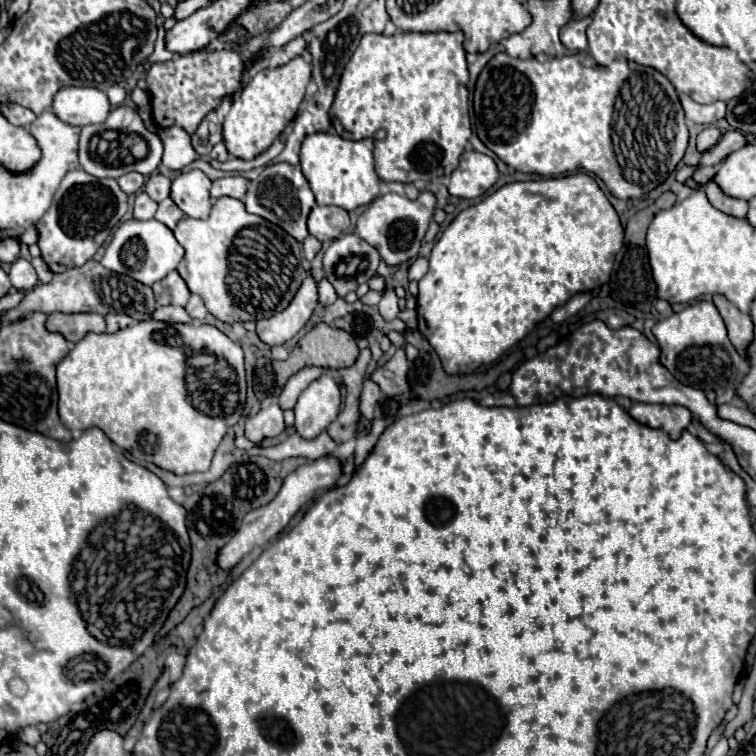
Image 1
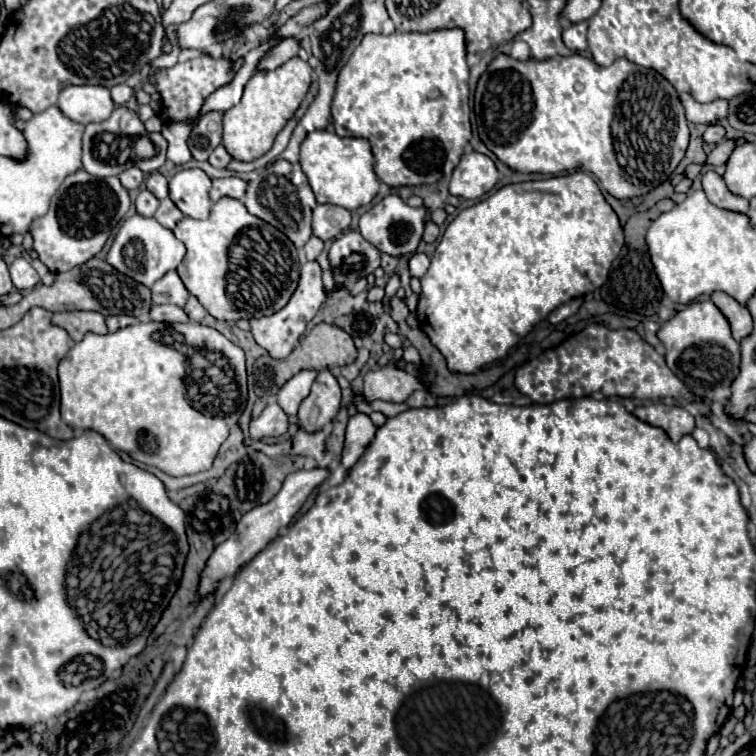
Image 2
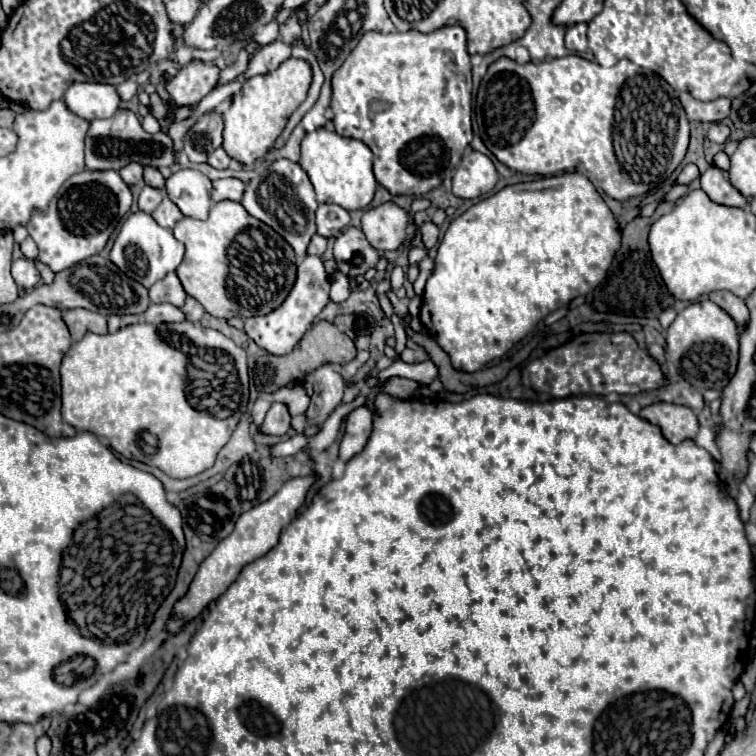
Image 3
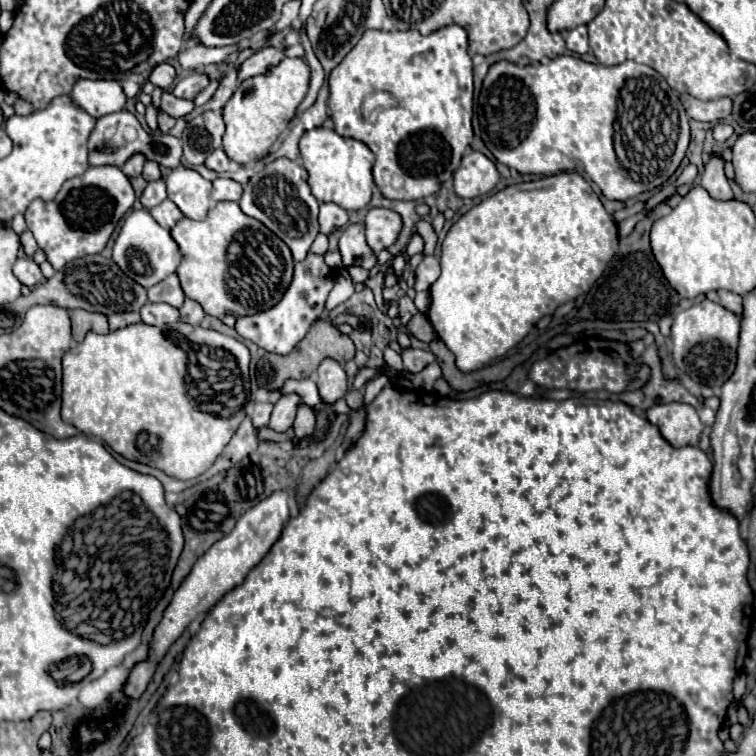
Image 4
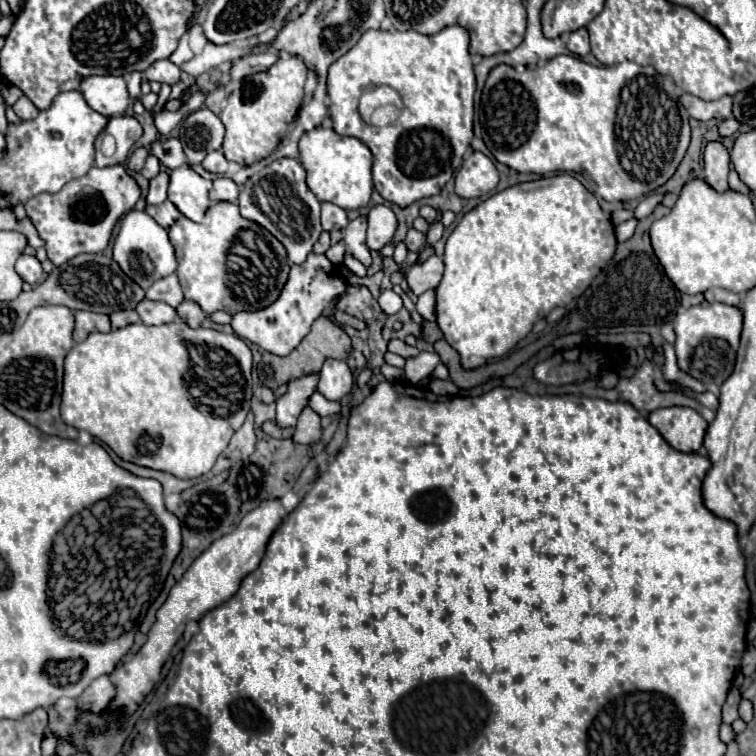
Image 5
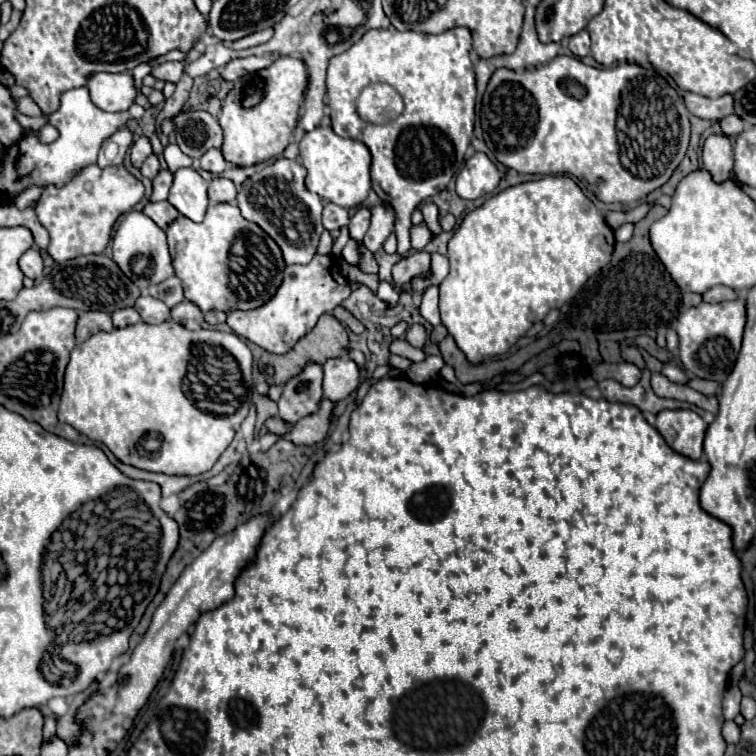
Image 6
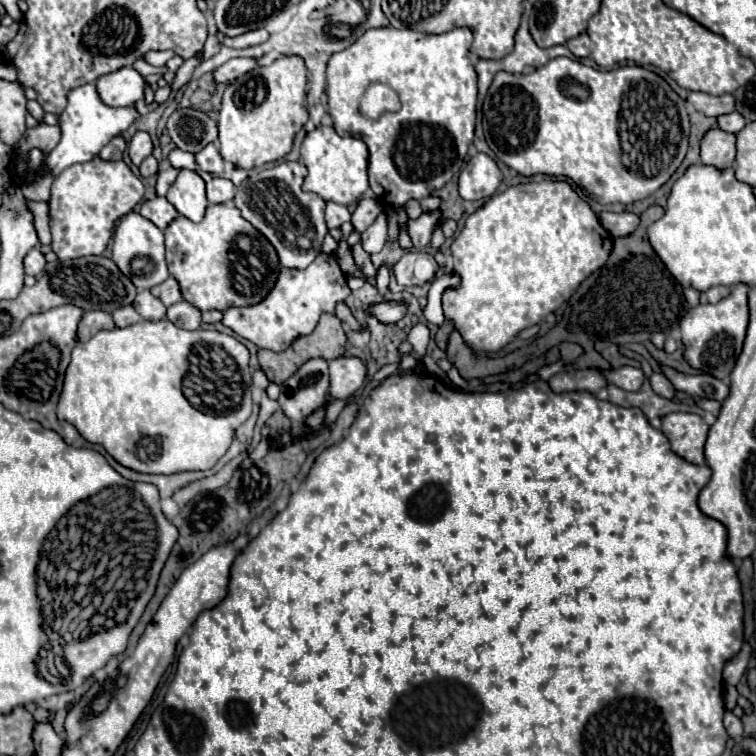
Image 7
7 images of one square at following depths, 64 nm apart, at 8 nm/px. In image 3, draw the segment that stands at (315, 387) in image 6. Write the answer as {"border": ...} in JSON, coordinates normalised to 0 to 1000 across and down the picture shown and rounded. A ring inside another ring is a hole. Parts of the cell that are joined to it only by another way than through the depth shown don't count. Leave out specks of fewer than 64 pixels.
{"border":[[[360,534],[360,540],[354,542],[352,548],[352,556],[349,561],[344,563],[344,569],[349,574],[378,574],[381,566],[384,566],[384,545],[381,545],[381,537],[378,534]]]}

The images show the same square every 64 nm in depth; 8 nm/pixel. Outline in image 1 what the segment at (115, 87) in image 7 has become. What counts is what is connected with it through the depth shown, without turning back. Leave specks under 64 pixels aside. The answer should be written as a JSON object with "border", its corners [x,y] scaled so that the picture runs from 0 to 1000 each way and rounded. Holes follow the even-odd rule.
{"border":[[[87,114],[71,127],[69,146],[79,159],[95,167],[114,167],[138,161],[148,140],[143,127],[130,116]]]}

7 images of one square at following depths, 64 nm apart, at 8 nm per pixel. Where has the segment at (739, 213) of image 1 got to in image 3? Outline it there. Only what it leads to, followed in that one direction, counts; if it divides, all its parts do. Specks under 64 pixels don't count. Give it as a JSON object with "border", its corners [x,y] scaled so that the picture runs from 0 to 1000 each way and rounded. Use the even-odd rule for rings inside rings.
{"border":[[[939,220],[929,233],[929,251],[939,259],[939,265],[958,272],[987,272],[987,262],[960,238],[958,228],[950,220]]]}

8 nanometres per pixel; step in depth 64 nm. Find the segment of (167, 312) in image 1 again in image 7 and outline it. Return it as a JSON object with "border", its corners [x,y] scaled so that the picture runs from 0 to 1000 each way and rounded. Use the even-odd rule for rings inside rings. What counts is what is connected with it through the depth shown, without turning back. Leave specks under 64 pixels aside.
{"border":[[[185,384],[177,397],[180,413],[193,423],[214,423],[220,418],[220,405],[204,394],[196,384]]]}

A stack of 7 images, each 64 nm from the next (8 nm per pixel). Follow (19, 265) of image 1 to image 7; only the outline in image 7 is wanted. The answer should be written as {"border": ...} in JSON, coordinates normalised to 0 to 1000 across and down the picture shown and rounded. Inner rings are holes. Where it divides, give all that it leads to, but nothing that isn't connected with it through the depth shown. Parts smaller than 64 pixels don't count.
{"border":[[[42,328],[42,331],[34,336],[34,341],[32,341],[34,362],[40,362],[40,365],[50,365],[50,362],[56,362],[58,352],[61,352],[58,336],[56,336],[50,328]]]}

